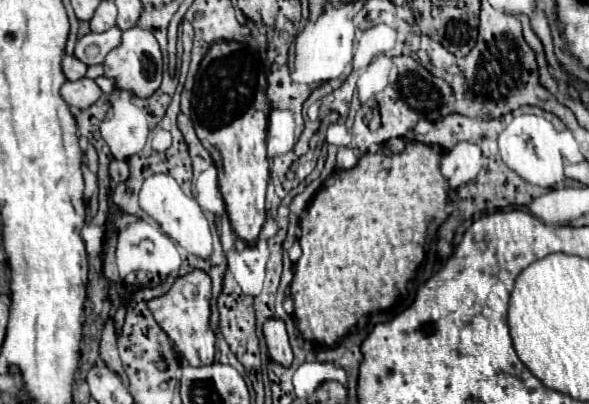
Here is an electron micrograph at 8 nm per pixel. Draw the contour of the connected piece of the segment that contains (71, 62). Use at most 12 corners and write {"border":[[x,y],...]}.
{"border":[[76,57],[62,59],[62,71],[68,81],[86,75],[86,65]]}

